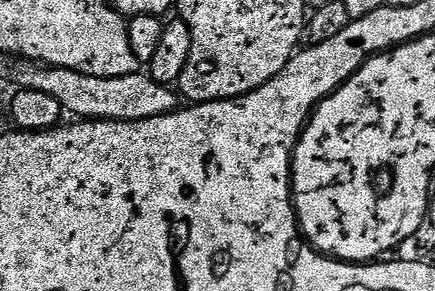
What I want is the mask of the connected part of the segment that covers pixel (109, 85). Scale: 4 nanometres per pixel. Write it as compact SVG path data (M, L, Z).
M24 59L18 60L16 65L18 86L21 89L43 91L43 95L51 95L51 99L55 99L55 103L59 103L66 114L74 113L77 116L74 118L77 119L142 121L155 119L159 115L176 113L179 108L178 94L170 86L160 85L145 71L118 77L96 77L54 65L42 67L36 61Z

